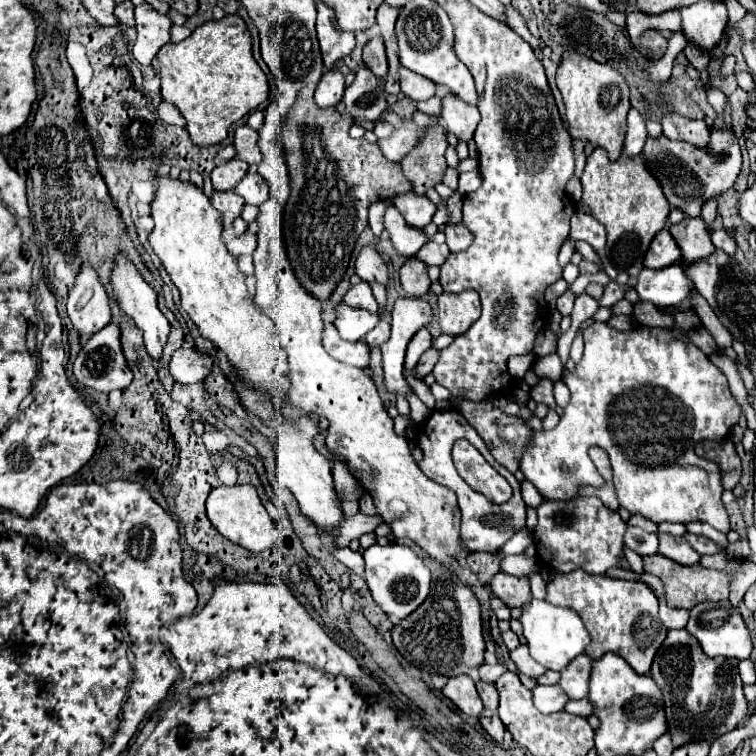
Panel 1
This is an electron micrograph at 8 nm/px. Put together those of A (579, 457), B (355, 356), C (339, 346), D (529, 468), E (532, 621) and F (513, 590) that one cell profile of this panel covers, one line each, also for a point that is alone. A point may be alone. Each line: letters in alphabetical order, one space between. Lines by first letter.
A D
B C
E
F

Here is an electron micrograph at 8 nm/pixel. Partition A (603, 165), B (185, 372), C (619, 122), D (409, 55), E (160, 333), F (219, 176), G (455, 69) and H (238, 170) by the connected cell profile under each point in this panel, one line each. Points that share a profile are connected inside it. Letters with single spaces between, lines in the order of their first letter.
A
B
C
D G
E
F H

